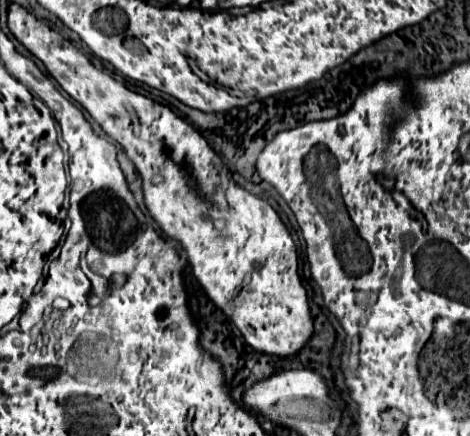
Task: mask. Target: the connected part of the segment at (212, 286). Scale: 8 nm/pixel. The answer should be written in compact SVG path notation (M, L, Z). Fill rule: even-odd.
M10 3L8 27L12 35L44 63L60 87L92 115L106 135L122 145L144 181L144 201L150 215L168 237L182 243L193 275L208 297L236 323L246 343L260 353L276 357L290 357L306 347L314 335L314 319L306 289L298 277L294 241L278 213L264 199L250 195L226 179L224 163L194 127L176 117L168 107L126 89L96 69L46 22L30 15L24 7ZM176 137L188 137L192 141L194 157L192 153L186 157L180 145L172 145ZM184 161L188 161L192 171L198 173L198 179L202 179L206 199L200 199L198 193L188 187ZM154 175L162 175L162 181L156 185L152 185Z

